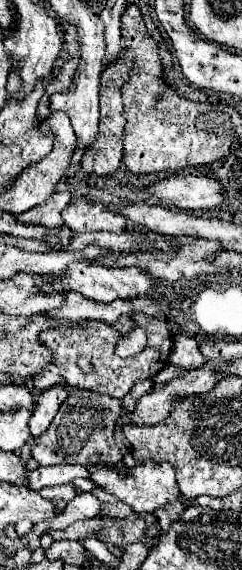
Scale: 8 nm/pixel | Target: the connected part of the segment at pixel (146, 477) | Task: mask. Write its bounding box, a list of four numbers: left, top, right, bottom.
[91,462,191,514]

